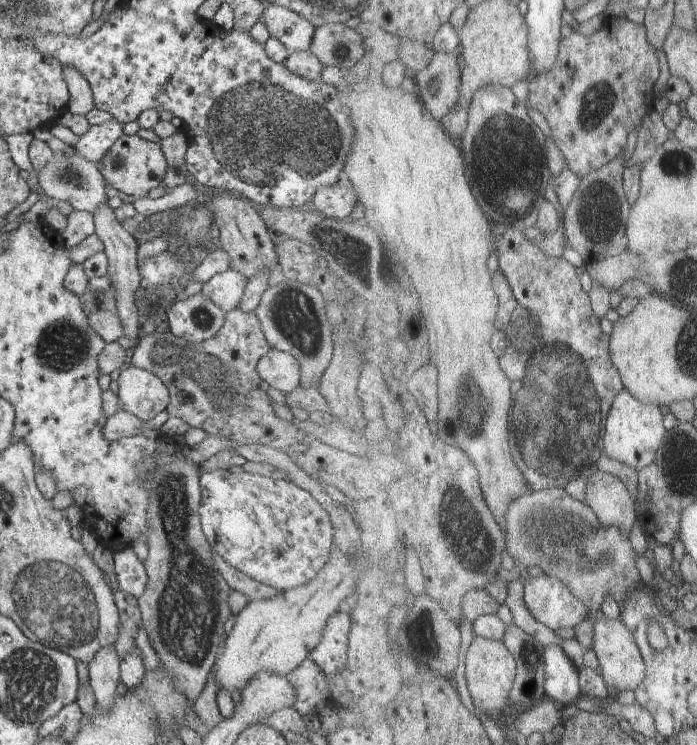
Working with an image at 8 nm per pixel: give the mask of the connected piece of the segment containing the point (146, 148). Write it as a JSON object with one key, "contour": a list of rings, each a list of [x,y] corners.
{"contour":[[[122,135],[101,158],[100,172],[105,182],[112,184],[126,198],[146,197],[149,190],[160,186],[167,169],[167,160],[161,146],[136,135]]]}

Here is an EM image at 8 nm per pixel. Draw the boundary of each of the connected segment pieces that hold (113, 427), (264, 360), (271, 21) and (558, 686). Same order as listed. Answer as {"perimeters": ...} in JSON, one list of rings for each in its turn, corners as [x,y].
{"perimeters":[[[[120,409],[107,418],[103,433],[106,440],[114,442],[114,440],[126,438],[126,436],[144,433],[149,429],[159,430],[169,417],[169,414],[164,410],[157,414],[152,421],[142,421],[134,413]]],[[[274,347],[258,360],[256,371],[262,381],[284,394],[298,388],[301,382],[298,360]]],[[[265,3],[261,14],[271,36],[276,37],[288,52],[308,51],[315,27],[289,8]]],[[[561,645],[547,650],[547,694],[564,704],[577,702],[584,697],[579,666]]]]}

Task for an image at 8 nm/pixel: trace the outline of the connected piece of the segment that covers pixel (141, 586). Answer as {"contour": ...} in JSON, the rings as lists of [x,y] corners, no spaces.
{"contour":[[[132,548],[114,554],[114,572],[117,578],[114,585],[124,594],[140,600],[147,585],[147,572],[144,563],[138,560]]]}

